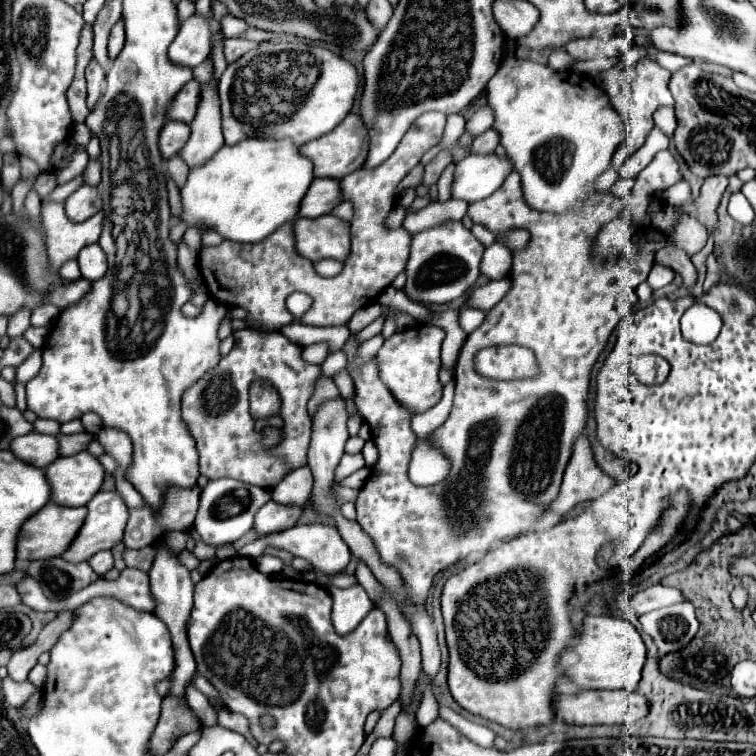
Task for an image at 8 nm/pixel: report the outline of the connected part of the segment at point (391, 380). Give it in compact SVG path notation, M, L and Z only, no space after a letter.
M417 324L403 332L395 332L391 338L384 341L377 354L381 380L389 386L393 396L413 414L429 410L442 398L443 385L439 382L439 368L443 338L445 332L441 328Z

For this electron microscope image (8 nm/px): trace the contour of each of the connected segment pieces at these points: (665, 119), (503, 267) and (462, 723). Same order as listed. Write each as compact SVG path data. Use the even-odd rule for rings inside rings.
M659 108L655 114L655 126L669 138L673 138L673 132L677 128L677 118L675 118L675 110L673 108Z
M493 244L485 250L481 260L481 272L491 280L501 280L507 276L509 270L509 250L503 244Z
M439 708L439 712L441 712L441 718L443 720L447 720L451 726L455 726L471 742L475 742L479 746L485 746L485 748L491 748L493 746L495 734L489 728L479 726L479 724L473 724L473 722L467 722L461 714L453 712L451 708Z

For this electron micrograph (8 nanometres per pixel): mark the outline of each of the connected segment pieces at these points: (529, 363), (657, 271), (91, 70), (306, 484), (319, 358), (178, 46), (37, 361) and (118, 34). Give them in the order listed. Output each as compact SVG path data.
M521 346L485 348L477 354L475 366L483 376L497 378L497 380L529 378L529 376L537 374L537 364L533 360L533 352L529 352L529 348L521 348Z
M655 264L653 270L651 270L651 274L649 274L649 278L647 278L647 284L653 290L657 290L657 288L663 288L663 286L671 284L673 278L675 278L675 270L671 270L667 266L661 266L661 264Z
M91 60L85 76L87 76L87 108L93 110L101 96L101 82L105 80L105 70L99 66L97 60Z
M303 466L297 472L285 476L285 480L281 480L281 484L277 484L271 490L273 502L283 506L305 506L307 504L305 500L309 500L311 486L313 486L311 472L307 466Z
M323 342L321 344L311 344L311 346L303 348L305 360L309 360L313 364L323 364L325 358L327 358L327 354L329 354L329 346L323 344Z
M193 14L177 32L173 44L169 46L167 56L177 66L195 68L207 58L209 48L211 48L209 20Z
M35 350L19 368L15 374L15 384L27 384L41 368L41 350Z
M119 20L109 36L109 58L115 60L117 54L123 50L123 42L125 42L125 30L123 30L123 20Z

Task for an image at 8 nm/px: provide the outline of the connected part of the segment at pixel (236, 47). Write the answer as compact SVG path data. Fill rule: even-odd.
M227 38L223 44L223 52L225 52L225 60L231 64L237 58L241 58L245 52L257 48L257 42L249 42L245 38Z

